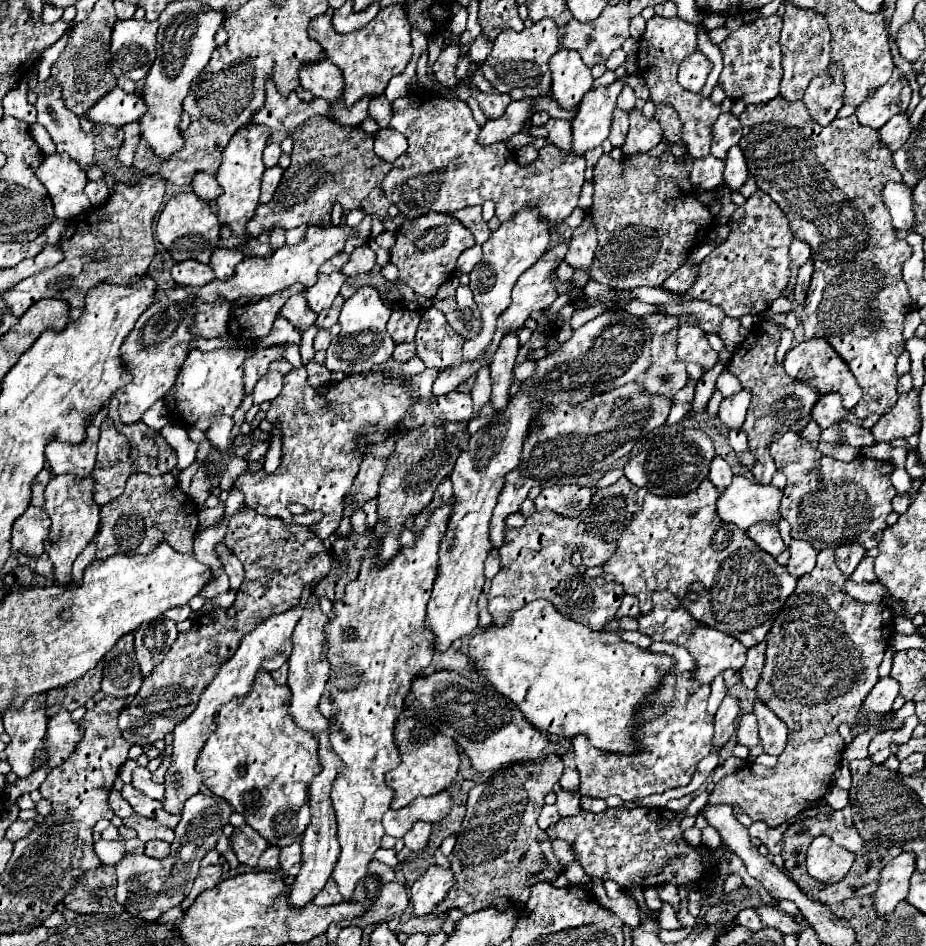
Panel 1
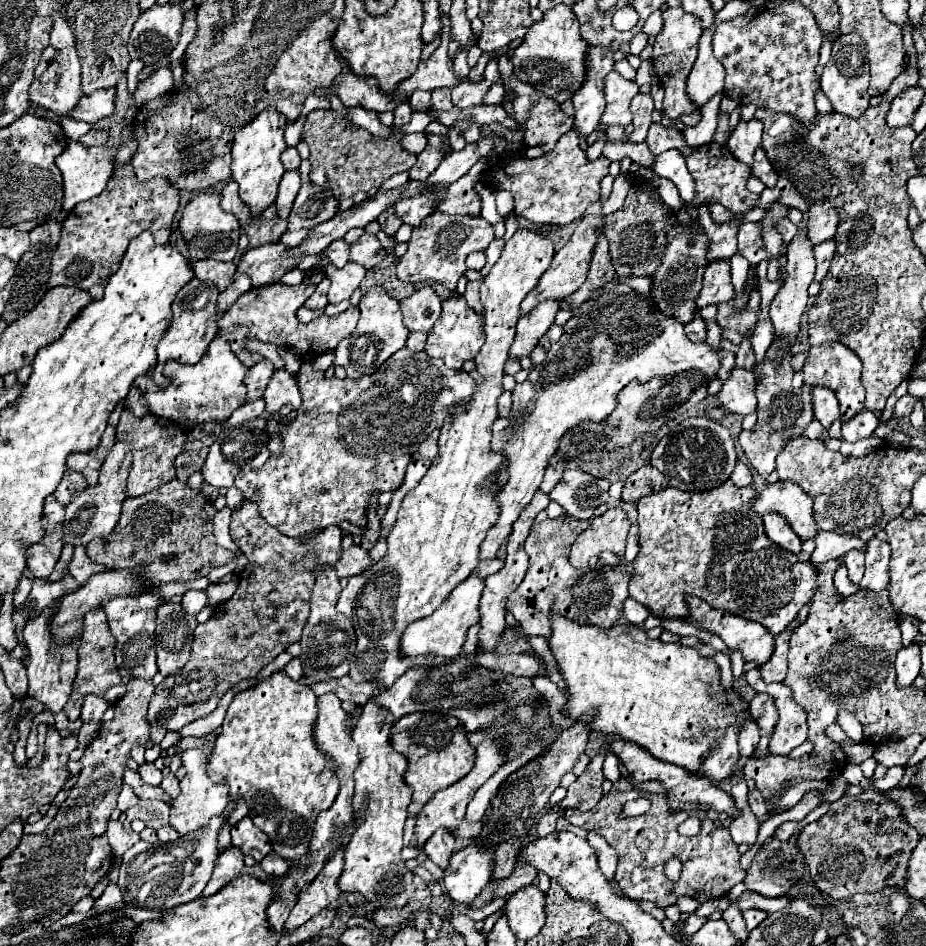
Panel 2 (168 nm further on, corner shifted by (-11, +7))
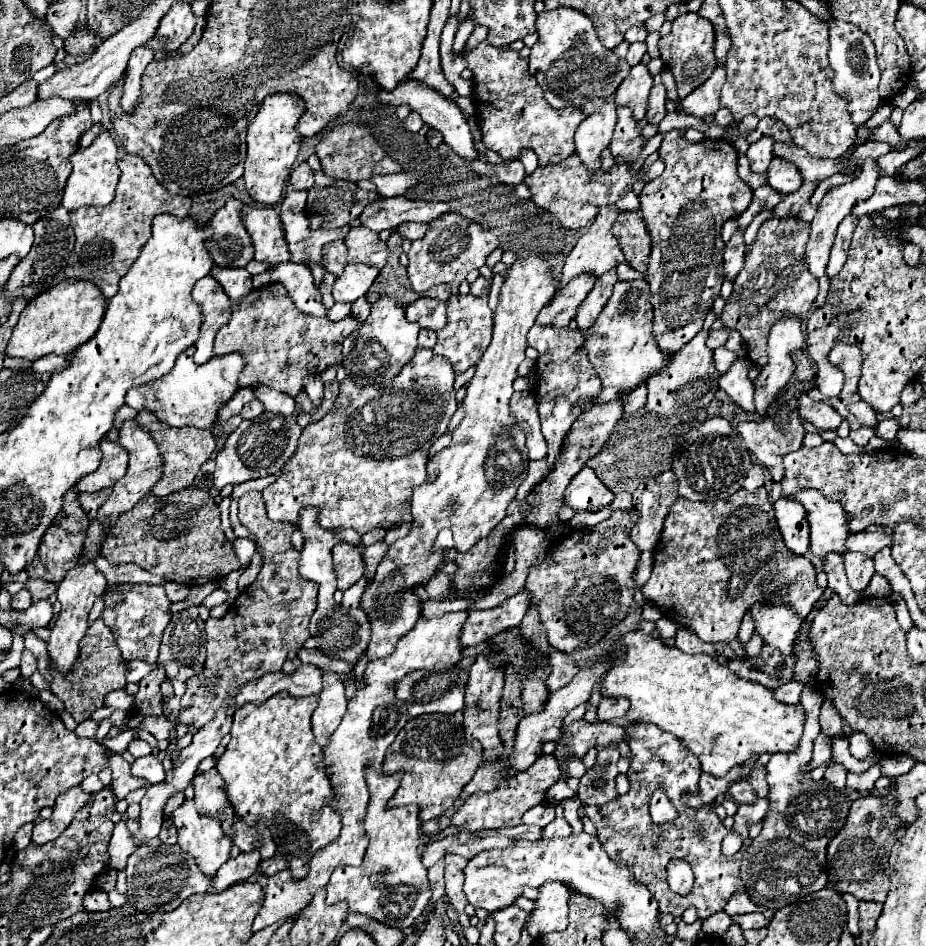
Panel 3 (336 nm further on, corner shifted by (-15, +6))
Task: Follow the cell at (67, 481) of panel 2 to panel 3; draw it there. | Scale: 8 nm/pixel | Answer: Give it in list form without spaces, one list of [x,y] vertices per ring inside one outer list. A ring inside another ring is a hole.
[[[101,489],[95,493],[77,493],[77,501],[81,505],[81,509],[87,513],[89,519],[95,517],[99,505],[103,505],[103,501],[111,495],[111,489]]]

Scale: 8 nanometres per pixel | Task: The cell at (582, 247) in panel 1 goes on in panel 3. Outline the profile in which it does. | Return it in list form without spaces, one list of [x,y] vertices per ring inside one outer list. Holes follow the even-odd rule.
[[[611,269],[607,275],[603,275],[603,277],[597,279],[597,283],[593,285],[593,289],[587,293],[587,297],[583,299],[583,303],[579,305],[575,321],[577,321],[577,325],[579,325],[579,329],[583,333],[591,327],[591,323],[595,321],[595,317],[599,315],[599,311],[603,309],[603,305],[609,301],[615,283],[617,283],[617,269]]]

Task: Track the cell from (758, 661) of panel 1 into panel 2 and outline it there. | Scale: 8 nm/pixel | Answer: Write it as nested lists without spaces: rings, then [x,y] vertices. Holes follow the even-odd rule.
[[[807,604],[807,606],[803,608],[803,612],[799,612],[799,616],[787,626],[785,632],[777,634],[777,638],[775,638],[775,652],[773,652],[771,660],[761,666],[761,676],[763,676],[763,680],[767,680],[767,682],[783,682],[783,680],[785,680],[785,676],[787,676],[787,664],[789,664],[789,662],[787,662],[789,638],[791,638],[793,630],[807,620],[807,616],[809,616],[809,604]]]

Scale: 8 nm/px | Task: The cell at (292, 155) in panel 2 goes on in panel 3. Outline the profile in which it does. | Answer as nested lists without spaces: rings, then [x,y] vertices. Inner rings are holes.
[[[305,161],[301,165],[297,165],[297,167],[293,167],[293,171],[289,175],[289,183],[295,189],[311,189],[311,185],[313,185],[313,171],[311,171],[311,167]]]

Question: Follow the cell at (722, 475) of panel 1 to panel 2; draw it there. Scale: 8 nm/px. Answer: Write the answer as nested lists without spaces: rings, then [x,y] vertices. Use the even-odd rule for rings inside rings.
[[[741,460],[737,462],[737,466],[735,466],[735,472],[733,472],[731,480],[733,480],[733,484],[735,484],[735,486],[739,486],[739,488],[753,484],[753,476],[751,476],[751,470],[749,470],[749,468],[747,468],[747,466],[745,466]]]

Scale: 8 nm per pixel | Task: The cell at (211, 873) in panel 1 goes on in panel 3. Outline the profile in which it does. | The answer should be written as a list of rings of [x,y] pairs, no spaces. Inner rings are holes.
[[[251,851],[251,853],[239,853],[235,859],[229,859],[215,875],[213,879],[213,887],[215,891],[225,891],[227,887],[235,885],[235,883],[241,883],[245,879],[249,879],[257,867],[259,867],[259,861],[261,861],[261,855],[257,851]]]

